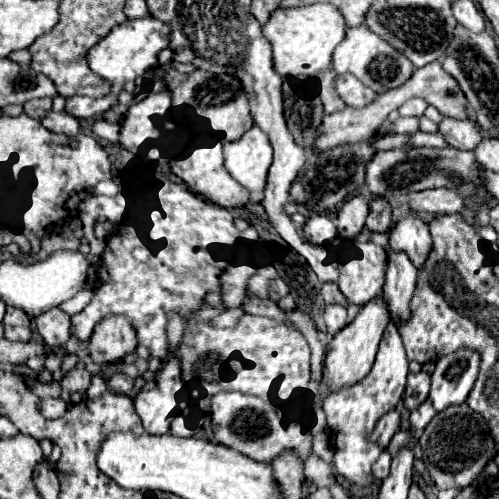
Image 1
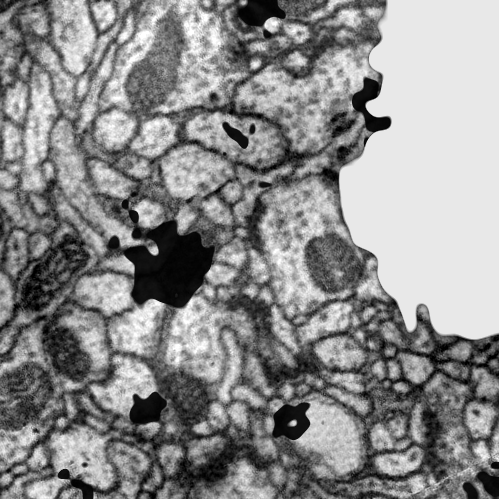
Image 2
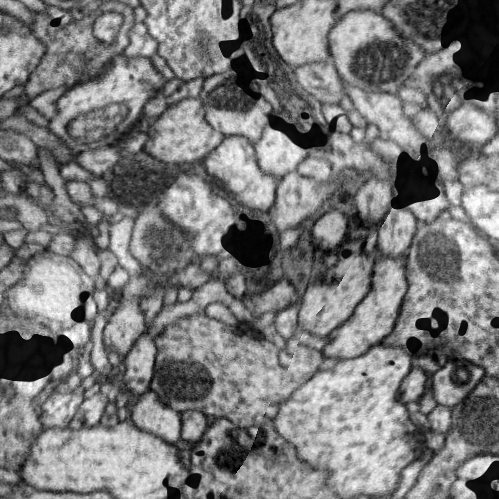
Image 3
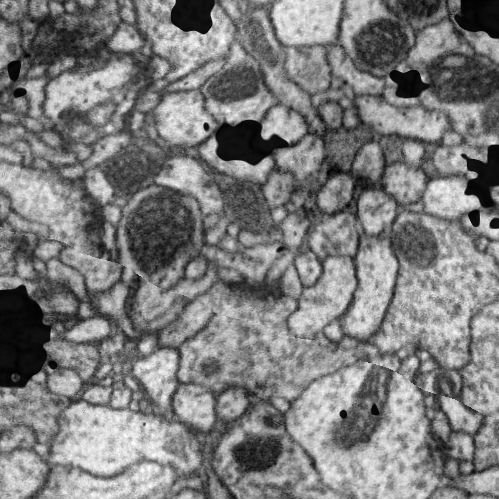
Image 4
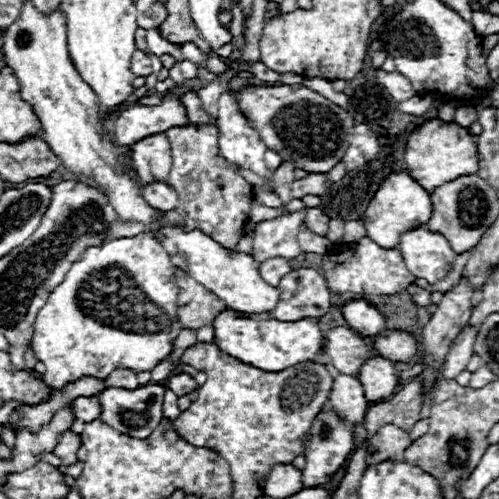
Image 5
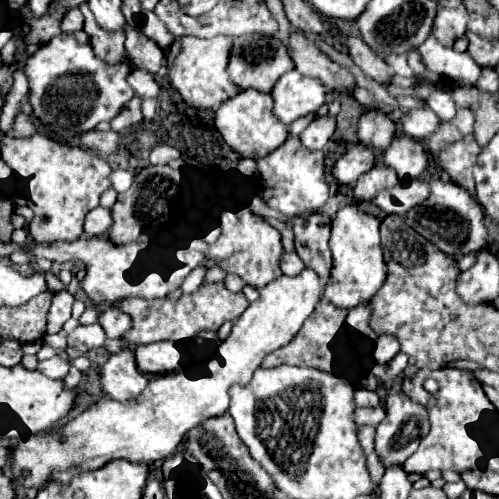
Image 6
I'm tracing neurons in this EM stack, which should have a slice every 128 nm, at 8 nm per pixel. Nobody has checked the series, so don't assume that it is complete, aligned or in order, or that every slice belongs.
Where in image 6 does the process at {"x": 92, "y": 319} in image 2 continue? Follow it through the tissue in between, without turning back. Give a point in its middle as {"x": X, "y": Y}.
{"x": 256, "y": 62}

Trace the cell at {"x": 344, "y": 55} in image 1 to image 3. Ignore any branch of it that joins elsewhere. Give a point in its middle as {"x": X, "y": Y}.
{"x": 369, "y": 55}

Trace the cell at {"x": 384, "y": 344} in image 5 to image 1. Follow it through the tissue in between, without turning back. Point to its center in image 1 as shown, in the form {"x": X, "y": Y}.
{"x": 351, "y": 220}

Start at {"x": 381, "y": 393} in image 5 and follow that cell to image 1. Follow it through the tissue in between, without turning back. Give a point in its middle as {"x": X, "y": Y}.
{"x": 411, "y": 236}

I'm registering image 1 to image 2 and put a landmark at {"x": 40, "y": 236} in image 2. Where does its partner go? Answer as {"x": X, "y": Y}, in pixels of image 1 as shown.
{"x": 344, "y": 113}

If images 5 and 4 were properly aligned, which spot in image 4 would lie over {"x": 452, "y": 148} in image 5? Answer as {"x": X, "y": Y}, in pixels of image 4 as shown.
{"x": 186, "y": 101}

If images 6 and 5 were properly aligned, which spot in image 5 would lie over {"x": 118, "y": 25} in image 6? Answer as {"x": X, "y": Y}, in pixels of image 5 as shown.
{"x": 483, "y": 76}

